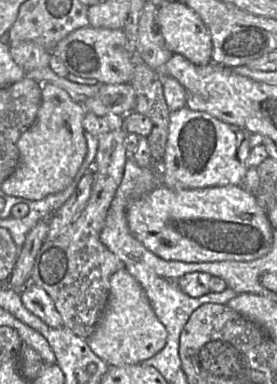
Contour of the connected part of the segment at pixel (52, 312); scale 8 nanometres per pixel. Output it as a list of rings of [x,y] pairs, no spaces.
[[[33,283],[28,284],[21,292],[21,300],[31,313],[48,326],[58,328],[64,325],[54,301],[43,288]]]

